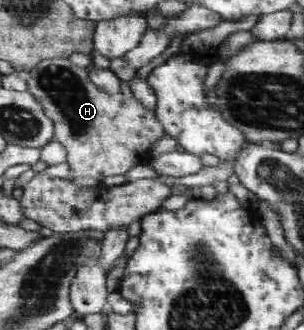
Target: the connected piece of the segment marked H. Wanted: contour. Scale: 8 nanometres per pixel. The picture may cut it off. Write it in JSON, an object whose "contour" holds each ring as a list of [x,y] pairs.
{"contour":[[[54,58],[42,61],[27,74],[29,91],[41,103],[43,110],[55,125],[54,139],[62,142],[68,152],[68,159],[72,177],[93,177],[103,181],[107,177],[124,175],[132,167],[144,164],[150,147],[158,139],[167,134],[159,121],[155,109],[149,109],[143,102],[133,96],[132,98],[118,94],[109,94],[101,90],[89,76],[90,67],[72,65],[68,59]]]}

